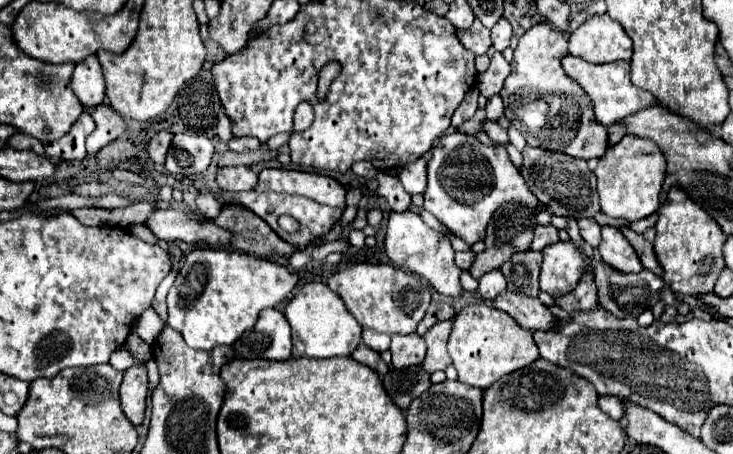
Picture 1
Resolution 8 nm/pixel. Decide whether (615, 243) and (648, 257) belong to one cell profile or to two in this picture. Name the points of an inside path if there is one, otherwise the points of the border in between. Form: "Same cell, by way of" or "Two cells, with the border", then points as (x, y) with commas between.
Two cells, with the border (620, 228), (623, 235), (635, 248), (645, 269)

